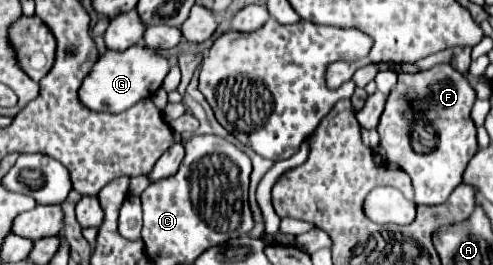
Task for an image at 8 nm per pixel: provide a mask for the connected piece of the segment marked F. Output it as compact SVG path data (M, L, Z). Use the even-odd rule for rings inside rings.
M439 64L435 68L429 68L429 70L423 70L417 74L399 74L395 88L389 92L385 110L383 110L379 126L377 126L377 132L381 136L379 144L385 148L387 160L395 160L401 166L401 170L405 170L411 176L417 204L427 204L427 206L443 204L449 198L449 194L453 192L453 188L461 184L461 174L463 174L467 162L477 152L477 132L475 132L475 124L469 116L473 102L475 102L475 90L471 88L469 80L449 64ZM415 112L423 112L423 118L417 118L417 122L413 122L413 126L411 126Z

